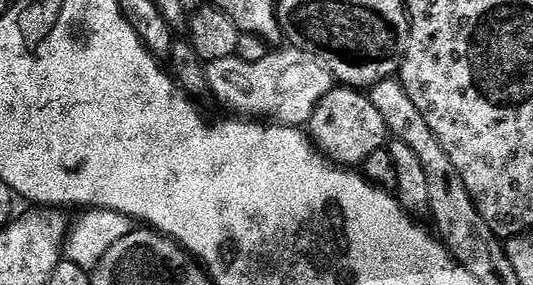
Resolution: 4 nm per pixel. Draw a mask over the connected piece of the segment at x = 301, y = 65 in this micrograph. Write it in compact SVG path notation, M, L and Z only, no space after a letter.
M294 47L267 51L260 61L242 61L242 56L210 62L210 84L216 98L247 119L266 119L280 125L303 127L333 87L330 71L313 55Z

